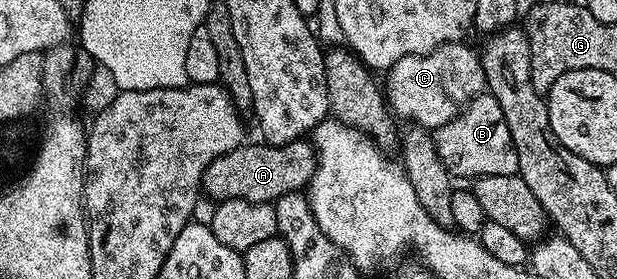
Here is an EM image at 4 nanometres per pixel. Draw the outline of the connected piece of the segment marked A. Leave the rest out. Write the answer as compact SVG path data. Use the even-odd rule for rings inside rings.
M308 139L291 141L283 146L258 145L241 145L207 166L203 173L202 193L209 194L219 202L245 199L251 203L272 203L282 195L298 193L310 185L313 172L316 171L316 152Z

